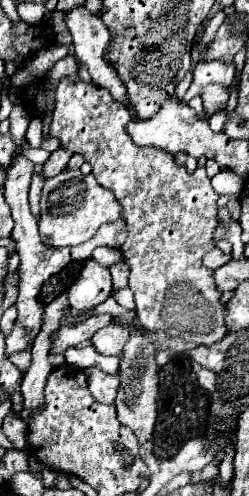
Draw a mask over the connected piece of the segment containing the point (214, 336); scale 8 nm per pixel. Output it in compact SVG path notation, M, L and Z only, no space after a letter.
M60 79L60 87L56 87L50 137L58 137L66 151L80 153L92 165L92 173L102 183L102 187L112 189L114 197L122 205L122 219L128 227L128 239L120 251L132 269L130 289L134 291L140 325L148 331L164 331L168 337L180 337L194 345L208 347L210 343L224 339L228 333L228 329L224 329L226 305L220 301L222 291L218 291L212 279L214 271L202 265L204 253L214 247L214 229L218 227L218 193L212 189L204 167L188 173L184 165L174 161L174 155L156 147L134 145L126 133L130 119L130 111L122 103L116 103L116 99L112 99L106 89L96 87L92 81L84 83L82 79L76 79L76 83L68 83L68 79Z

